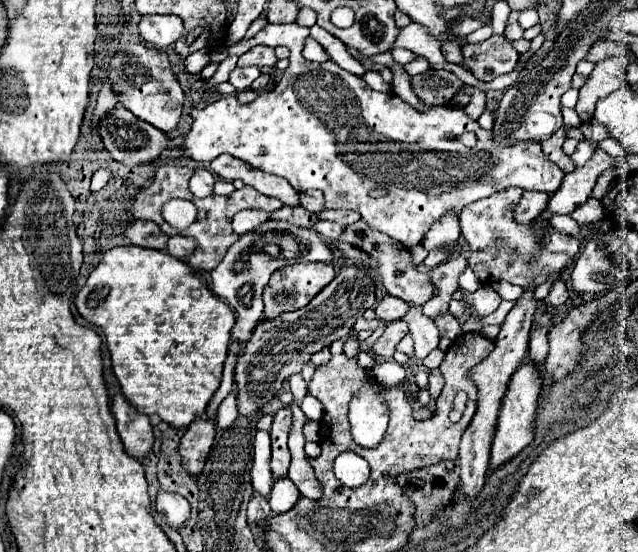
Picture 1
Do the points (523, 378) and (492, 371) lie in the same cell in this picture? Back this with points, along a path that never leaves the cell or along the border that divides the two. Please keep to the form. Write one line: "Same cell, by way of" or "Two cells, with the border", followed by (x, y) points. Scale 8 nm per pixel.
Two cells, with the border (496, 428), (501, 402), (505, 397), (505, 392), (507, 392), (513, 372), (518, 370), (518, 367), (523, 363), (524, 357), (527, 356)

